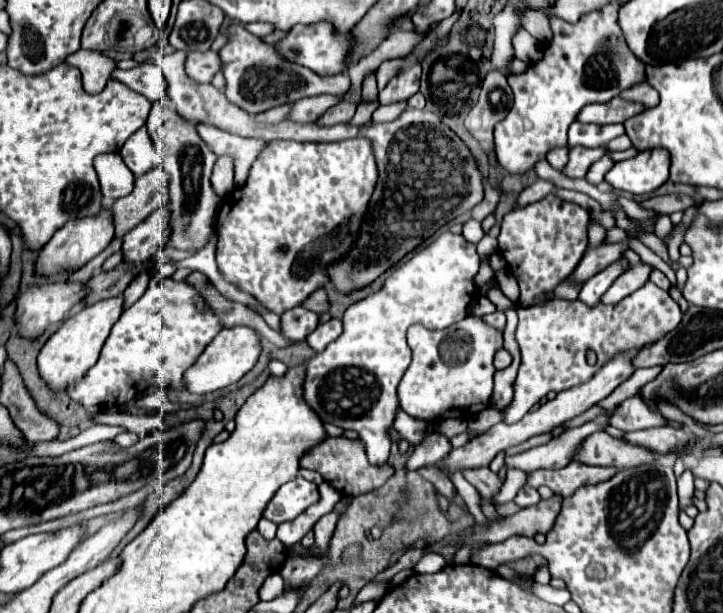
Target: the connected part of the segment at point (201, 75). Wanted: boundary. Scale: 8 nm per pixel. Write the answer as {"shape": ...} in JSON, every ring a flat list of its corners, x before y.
{"shape":[[214,51,188,53,186,73,198,83,210,83,212,77,222,69,222,59]]}

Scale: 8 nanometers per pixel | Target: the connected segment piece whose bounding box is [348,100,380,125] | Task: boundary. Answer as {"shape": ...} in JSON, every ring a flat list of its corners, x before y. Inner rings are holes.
{"shape":[[378,100,370,103,360,103,357,106,354,117,350,119,348,125,362,125,362,123,368,123,372,118,372,113,376,110,378,105,380,105]]}

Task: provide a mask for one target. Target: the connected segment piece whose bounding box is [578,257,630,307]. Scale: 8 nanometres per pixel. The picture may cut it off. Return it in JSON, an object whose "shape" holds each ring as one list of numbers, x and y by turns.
{"shape":[[620,257,620,259,614,261,612,265,608,265,606,269,602,269,602,271,596,273,594,277,590,277,590,281,586,281,586,285,582,287,578,299,584,301,588,307,598,305,600,297,608,291,608,287,610,287,626,269,630,269,630,263,628,263,624,257]]}

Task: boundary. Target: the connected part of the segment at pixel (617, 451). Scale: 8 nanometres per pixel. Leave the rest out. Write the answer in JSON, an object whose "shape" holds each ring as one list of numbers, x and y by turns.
{"shape":[[604,431,592,433,582,443,582,449,578,449,578,453,572,457,572,461,584,465,614,465,618,467,618,472,628,467,652,463,654,459,658,459,658,455,654,455,652,451,638,445,630,445,622,439,614,439]]}

